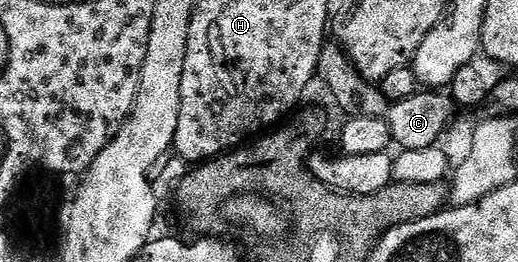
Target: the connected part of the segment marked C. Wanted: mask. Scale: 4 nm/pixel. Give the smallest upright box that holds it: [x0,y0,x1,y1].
[319,42,454,151]

